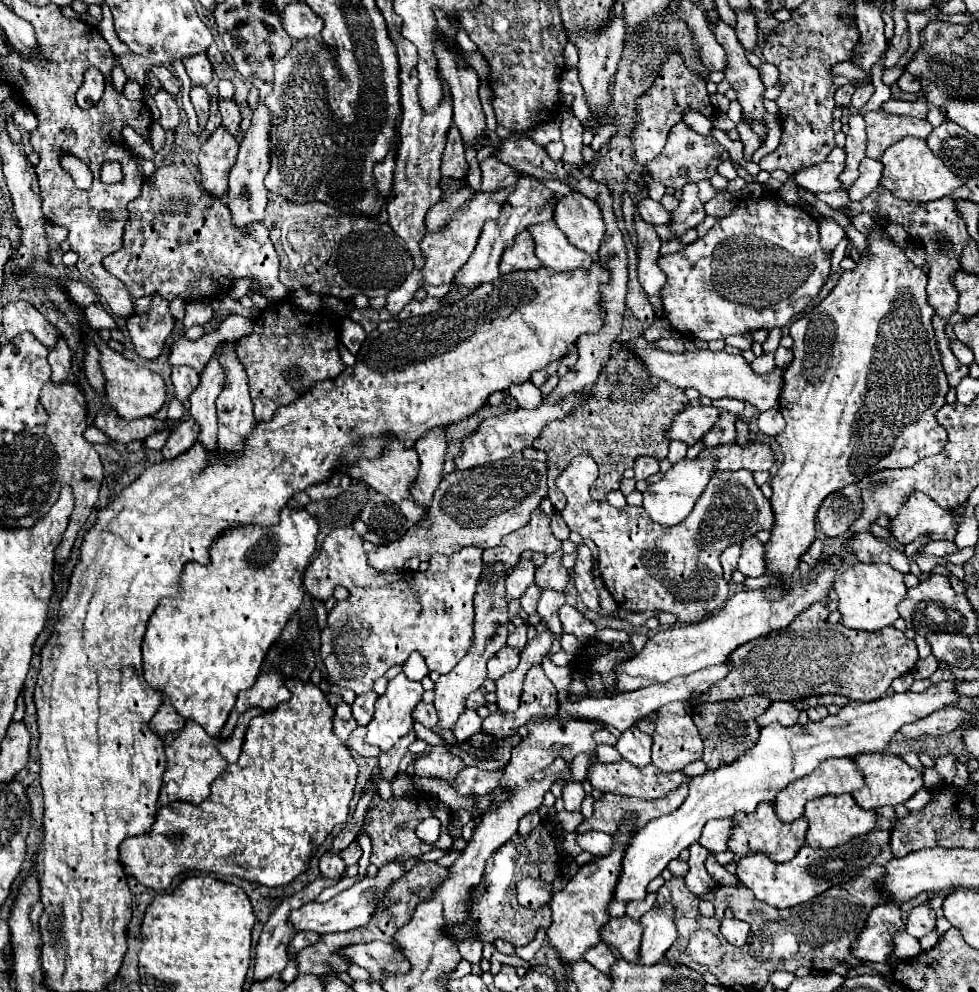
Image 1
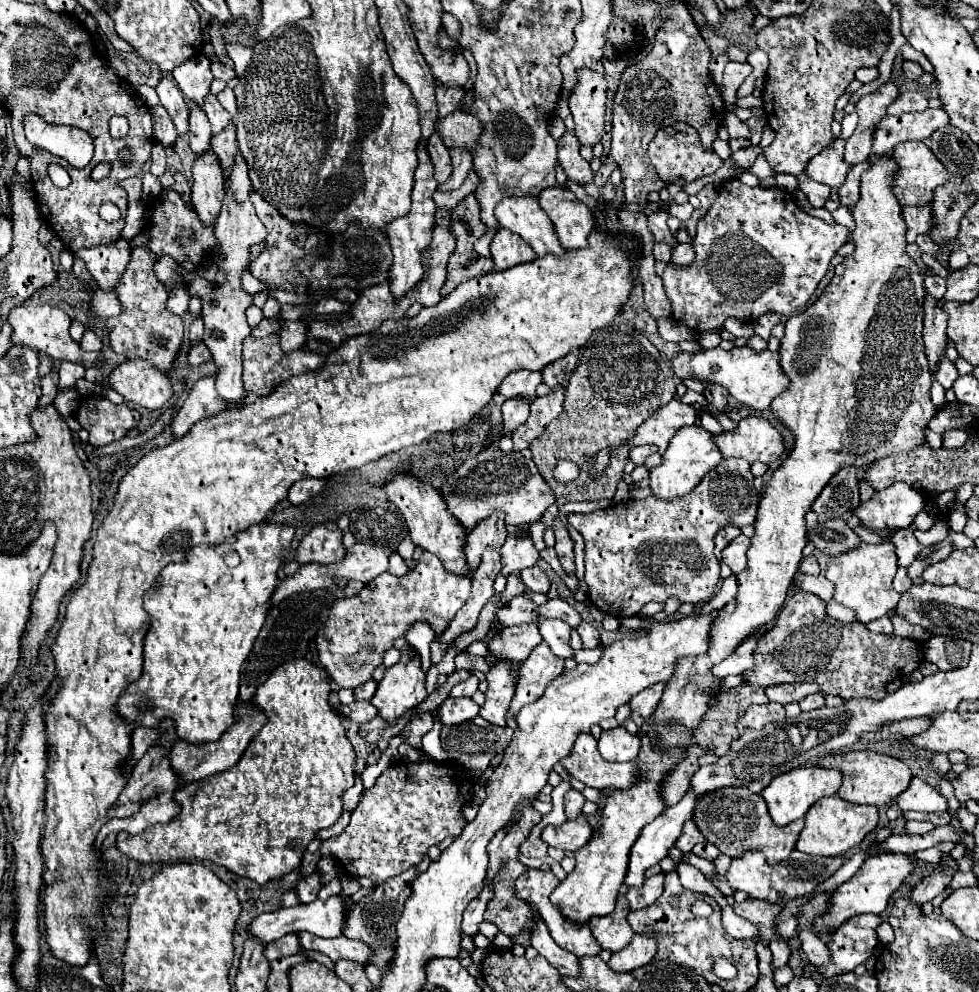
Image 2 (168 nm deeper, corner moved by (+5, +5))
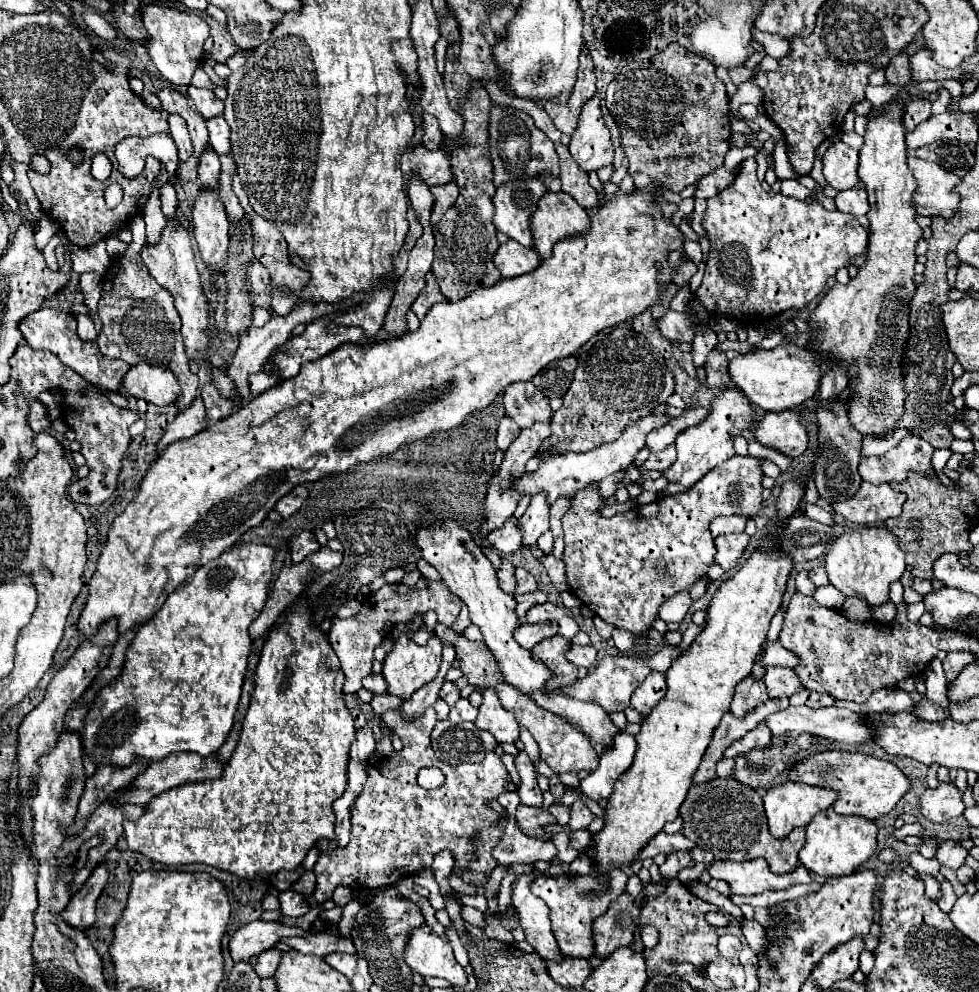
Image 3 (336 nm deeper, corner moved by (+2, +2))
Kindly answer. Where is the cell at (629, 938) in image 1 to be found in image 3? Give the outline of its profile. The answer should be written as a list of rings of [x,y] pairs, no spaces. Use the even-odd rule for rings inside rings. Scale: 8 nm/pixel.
[[[623,892],[609,904],[609,910],[593,920],[595,956],[607,958],[617,948],[633,944],[633,932],[639,922],[639,906],[633,896]]]

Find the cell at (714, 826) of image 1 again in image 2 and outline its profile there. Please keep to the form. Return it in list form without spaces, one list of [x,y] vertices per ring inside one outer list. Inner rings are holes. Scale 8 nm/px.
[[[688,821],[688,823],[684,825],[682,835],[678,837],[676,847],[678,847],[682,853],[688,853],[688,851],[692,851],[692,847],[694,847],[696,843],[700,843],[700,841],[704,841],[702,833],[698,833],[698,829],[694,827],[694,821]]]

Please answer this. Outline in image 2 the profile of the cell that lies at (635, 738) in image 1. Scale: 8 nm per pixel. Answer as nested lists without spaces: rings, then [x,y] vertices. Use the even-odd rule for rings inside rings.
[[[622,725],[608,729],[598,739],[598,751],[600,755],[610,763],[626,763],[638,757],[640,751],[640,739],[638,735],[630,735]]]

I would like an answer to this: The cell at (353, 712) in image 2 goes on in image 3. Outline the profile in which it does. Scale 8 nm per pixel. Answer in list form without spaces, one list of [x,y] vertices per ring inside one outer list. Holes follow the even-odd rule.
[[[379,694],[379,696],[373,696],[373,700],[371,700],[371,708],[373,708],[375,716],[383,716],[387,710],[399,708],[401,704],[403,704],[401,698],[391,696],[391,694]]]

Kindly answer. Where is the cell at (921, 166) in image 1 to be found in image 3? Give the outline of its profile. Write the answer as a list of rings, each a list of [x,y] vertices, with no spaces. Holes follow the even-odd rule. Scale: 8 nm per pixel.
[[[909,156],[907,164],[917,180],[917,190],[913,194],[915,212],[921,216],[953,216],[959,206],[959,198],[955,198],[953,188],[961,178],[943,170],[939,164],[917,156]]]

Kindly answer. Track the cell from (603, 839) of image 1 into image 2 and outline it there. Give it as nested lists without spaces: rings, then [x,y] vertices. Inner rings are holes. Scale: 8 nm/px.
[[[580,815],[574,821],[564,821],[562,825],[548,825],[542,829],[542,841],[550,847],[562,849],[562,851],[578,851],[588,843],[592,835],[590,823],[586,823],[586,817]]]

